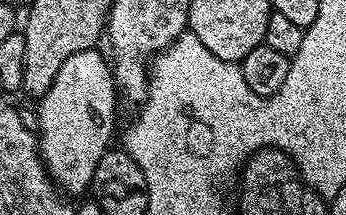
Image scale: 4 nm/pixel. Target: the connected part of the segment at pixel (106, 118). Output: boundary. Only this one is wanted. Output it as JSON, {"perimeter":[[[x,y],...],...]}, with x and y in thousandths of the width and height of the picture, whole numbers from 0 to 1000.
{"perimeter":[[[269,223],[214,242],[214,260],[202,260],[202,279],[179,298],[168,353],[156,353],[156,391],[145,391],[145,409],[110,474],[116,726],[127,740],[127,777],[139,786],[139,814],[150,823],[150,842],[176,888],[199,907],[231,902],[240,884],[246,898],[263,870],[272,781],[283,781],[283,744],[295,744],[295,726],[318,688],[318,660],[301,642],[318,637],[335,605],[335,456],[341,474],[335,367],[315,340],[315,274],[303,256],[298,270],[283,237],[286,228]]]}

